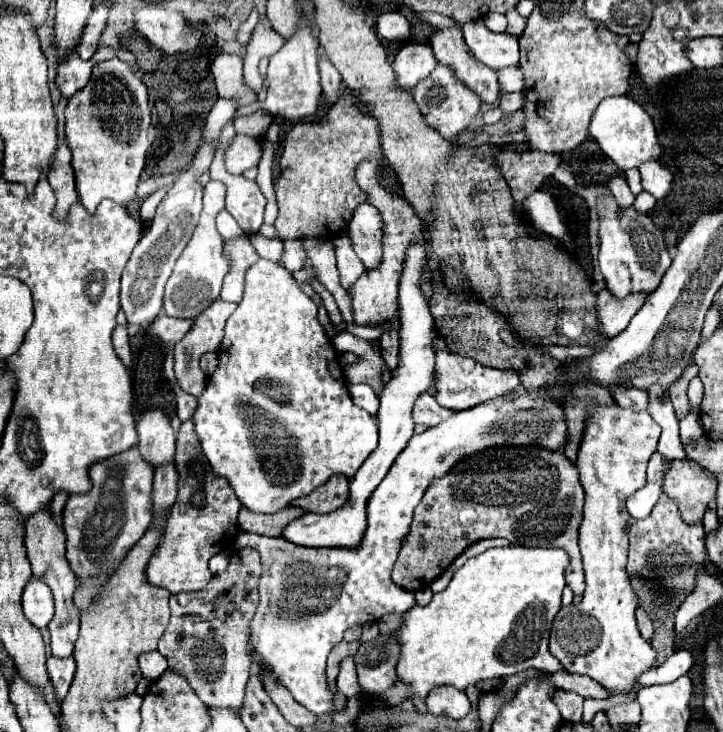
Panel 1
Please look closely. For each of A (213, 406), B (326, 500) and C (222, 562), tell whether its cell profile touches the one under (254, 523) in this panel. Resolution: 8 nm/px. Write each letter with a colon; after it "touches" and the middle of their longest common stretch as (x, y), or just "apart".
A: touches (263, 513)
B: touches (301, 507)
C: apart

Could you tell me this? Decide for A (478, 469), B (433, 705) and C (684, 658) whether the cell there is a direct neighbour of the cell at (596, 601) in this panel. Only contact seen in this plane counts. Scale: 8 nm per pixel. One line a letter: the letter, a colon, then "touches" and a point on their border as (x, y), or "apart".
A: touches (579, 527)
B: apart
C: touches (643, 673)

